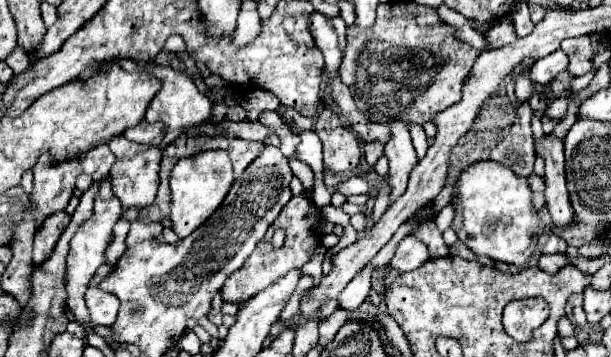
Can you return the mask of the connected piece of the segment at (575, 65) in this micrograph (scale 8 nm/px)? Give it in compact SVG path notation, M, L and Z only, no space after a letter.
M582 35L582 37L574 37L574 39L564 39L562 47L560 47L568 59L568 71L570 75L584 75L586 71L592 69L592 57L594 57L594 49L592 49L592 41L590 35Z

